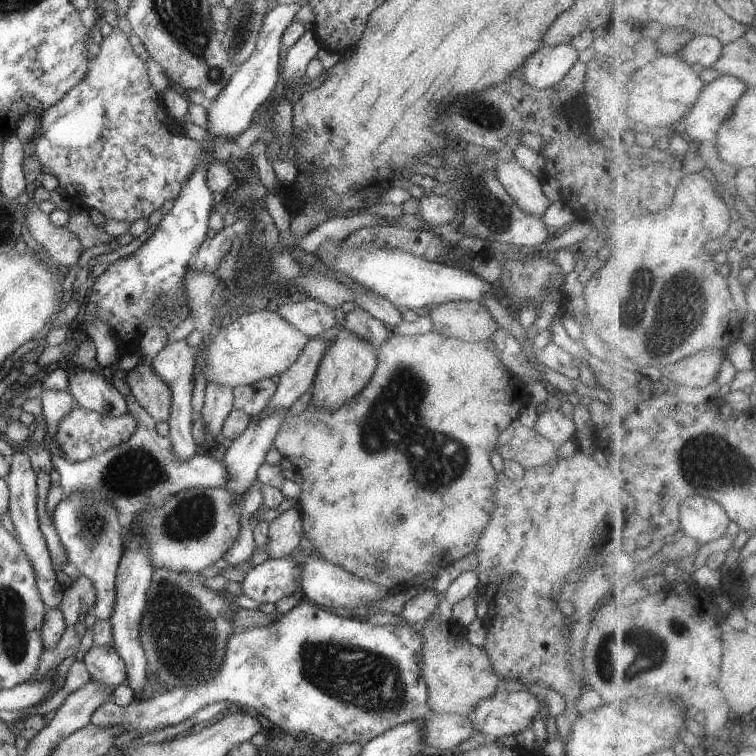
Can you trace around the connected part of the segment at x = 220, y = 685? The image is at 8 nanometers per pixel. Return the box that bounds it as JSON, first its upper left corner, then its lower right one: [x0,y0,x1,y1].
[91,598,431,749]

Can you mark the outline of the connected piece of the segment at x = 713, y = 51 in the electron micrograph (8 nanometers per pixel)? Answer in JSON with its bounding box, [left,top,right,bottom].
[680,35,726,69]

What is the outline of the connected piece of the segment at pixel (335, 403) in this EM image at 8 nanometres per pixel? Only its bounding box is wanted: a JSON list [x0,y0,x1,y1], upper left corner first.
[310,329,377,411]

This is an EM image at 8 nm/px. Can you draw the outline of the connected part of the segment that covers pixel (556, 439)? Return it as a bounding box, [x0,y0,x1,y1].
[534,409,575,446]

